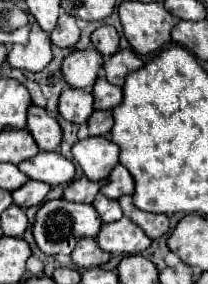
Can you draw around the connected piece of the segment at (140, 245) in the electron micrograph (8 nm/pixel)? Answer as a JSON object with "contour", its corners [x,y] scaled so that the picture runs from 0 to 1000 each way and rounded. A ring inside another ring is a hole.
{"contour":[[[587,764],[548,785],[500,785],[462,827],[462,856],[490,884],[635,898],[692,884],[721,863],[721,842],[615,764]]]}

